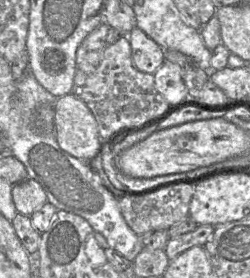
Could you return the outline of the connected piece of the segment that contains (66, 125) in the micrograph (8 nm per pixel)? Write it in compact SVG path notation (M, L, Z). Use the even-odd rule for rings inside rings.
M70 93L56 100L54 110L55 138L60 148L85 162L98 156L104 141L99 137L97 122L86 104L73 93Z

